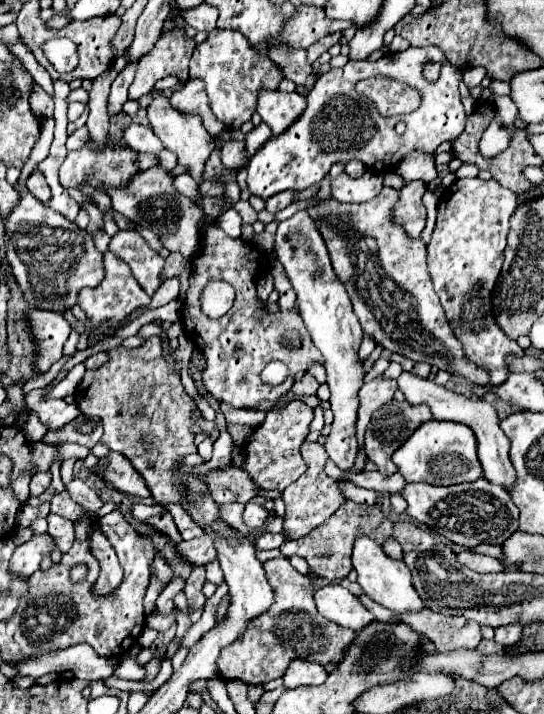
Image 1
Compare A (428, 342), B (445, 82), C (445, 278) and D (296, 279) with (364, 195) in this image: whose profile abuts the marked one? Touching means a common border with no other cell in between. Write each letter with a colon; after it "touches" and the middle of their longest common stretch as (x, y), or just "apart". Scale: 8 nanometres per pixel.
A: touches (356, 203)
B: touches (375, 170)
C: apart
D: apart

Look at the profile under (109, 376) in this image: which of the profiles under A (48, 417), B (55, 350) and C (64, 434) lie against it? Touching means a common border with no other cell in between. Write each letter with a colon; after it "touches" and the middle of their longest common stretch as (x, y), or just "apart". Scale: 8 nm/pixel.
A: touches (77, 406)
B: apart
C: touches (101, 420)

